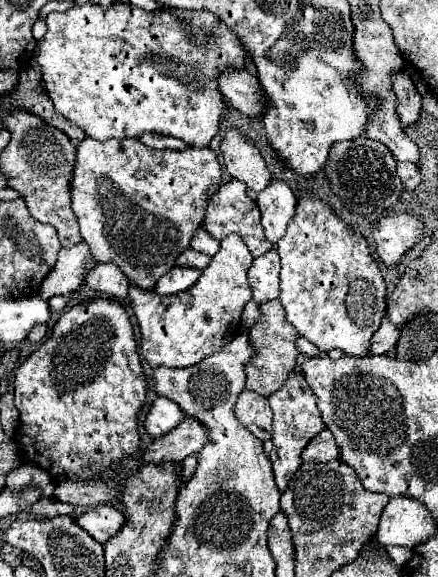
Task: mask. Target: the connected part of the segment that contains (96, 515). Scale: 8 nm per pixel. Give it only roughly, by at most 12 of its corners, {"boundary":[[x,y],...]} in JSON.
{"boundary":[[98,504],[74,520],[96,542],[104,544],[120,530],[124,514]]}

